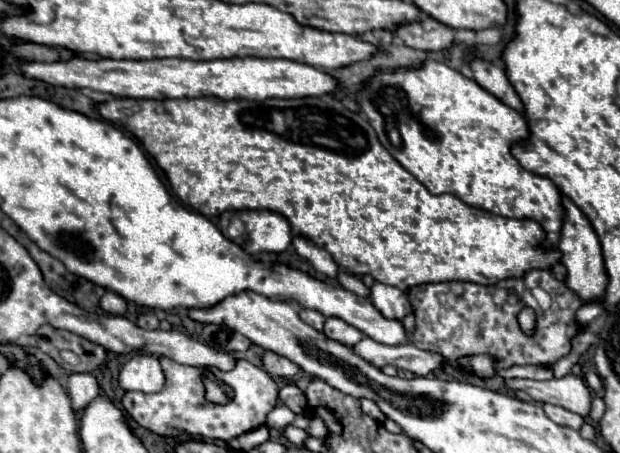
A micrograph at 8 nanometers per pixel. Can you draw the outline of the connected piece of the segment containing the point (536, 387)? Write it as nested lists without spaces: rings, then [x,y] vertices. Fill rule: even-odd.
[[[572,373],[562,379],[550,381],[532,381],[532,379],[504,379],[508,391],[524,391],[538,403],[552,403],[560,405],[580,417],[586,417],[590,411],[590,389],[580,377]]]

